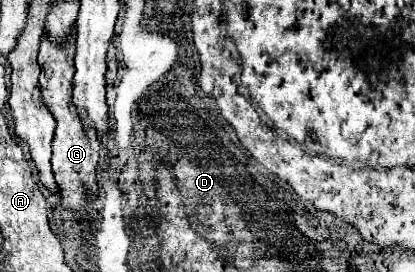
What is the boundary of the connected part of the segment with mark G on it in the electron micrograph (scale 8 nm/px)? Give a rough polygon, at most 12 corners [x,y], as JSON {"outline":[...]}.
{"outline":[[44,33],[40,87],[56,119],[52,169],[62,205],[96,187],[100,141],[72,101],[74,37]]}

